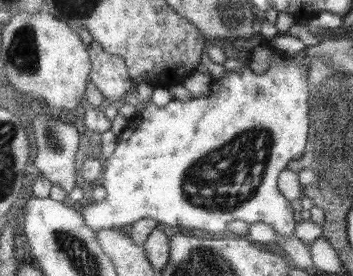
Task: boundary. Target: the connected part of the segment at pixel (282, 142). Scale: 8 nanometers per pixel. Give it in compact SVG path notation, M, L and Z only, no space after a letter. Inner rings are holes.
M303 54L289 57L280 62L273 62L267 72L256 74L251 71L248 65L239 69L227 71L221 78L218 78L211 85L210 92L203 97L191 98L182 102L181 100L170 100L165 107L157 107L149 101L141 113L137 113L129 119L127 127L118 136L118 142L113 154L106 159L106 164L101 179L101 185L105 187L107 196L99 202L91 200L81 204L81 216L85 218L85 224L93 228L95 233L99 229L117 229L124 225L132 225L143 218L151 218L158 221L159 225L183 225L189 229L203 229L211 233L221 233L225 231L225 225L230 221L245 221L245 223L257 223L259 221L267 223L275 229L281 236L295 235L295 220L293 219L294 210L290 201L279 191L278 177L281 171L287 168L291 160L301 159L307 147L308 124L309 124L309 61L313 58Z

